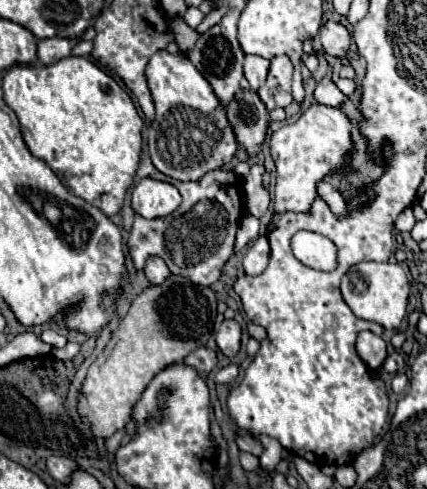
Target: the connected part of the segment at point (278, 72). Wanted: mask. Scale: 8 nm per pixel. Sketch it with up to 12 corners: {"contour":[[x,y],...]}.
{"contour":[[271,59],[259,97],[267,111],[291,105],[293,65]]}

